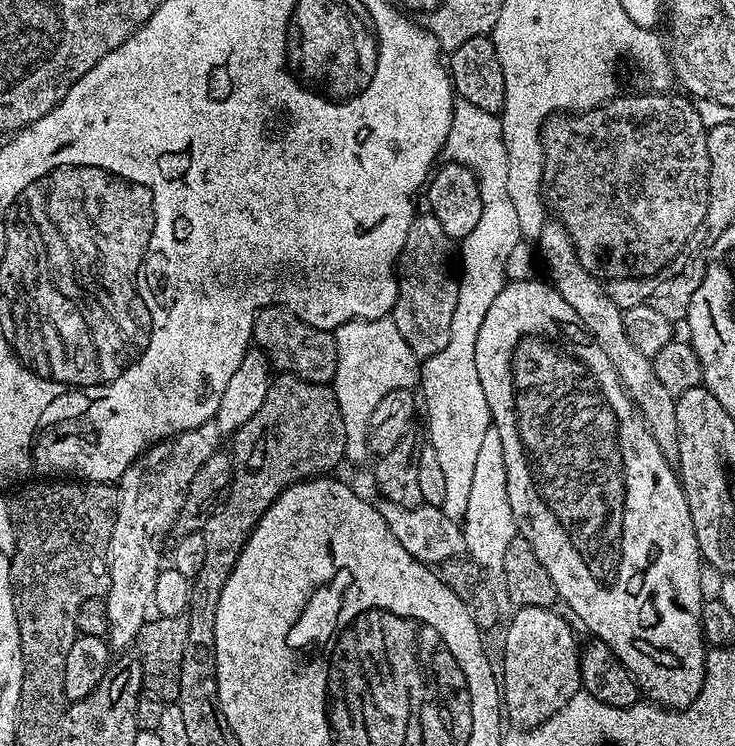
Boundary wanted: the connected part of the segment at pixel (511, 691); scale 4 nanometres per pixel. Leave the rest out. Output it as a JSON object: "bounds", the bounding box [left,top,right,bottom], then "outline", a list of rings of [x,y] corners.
{"bounds":[502,607,581,730],"outline":[[[517,607],[504,632],[502,708],[520,730],[546,722],[581,691],[580,649],[576,632],[552,608]]]}

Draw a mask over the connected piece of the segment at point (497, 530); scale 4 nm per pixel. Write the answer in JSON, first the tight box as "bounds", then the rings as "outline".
{"bounds":[462,426,518,577],"outline":[[[495,426],[488,428],[482,437],[482,447],[474,469],[474,482],[470,489],[470,503],[466,506],[462,527],[467,555],[477,566],[483,568],[489,577],[499,577],[502,573],[502,557],[506,554],[506,546],[510,546],[510,538],[517,536],[518,525],[510,510],[502,438]]]}

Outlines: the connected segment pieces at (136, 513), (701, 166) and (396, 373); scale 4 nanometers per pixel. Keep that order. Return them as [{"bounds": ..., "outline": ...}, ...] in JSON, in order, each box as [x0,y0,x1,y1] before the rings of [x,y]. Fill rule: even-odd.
[{"bounds":[106,422,222,650],"outline":[[[215,422],[191,428],[153,444],[120,475],[116,521],[108,547],[110,586],[106,593],[109,620],[106,639],[113,649],[128,650],[135,645],[140,627],[153,607],[154,588],[162,569],[160,547],[164,539],[169,539],[172,523],[182,510],[190,478],[221,447],[220,439],[222,433]]]},{"bounds":[540,94,710,281],"outline":[[[652,94],[656,96],[624,96],[613,98],[598,108],[585,112],[549,116],[540,129],[540,145],[544,151],[544,178],[542,196],[547,207],[554,211],[555,219],[566,226],[576,251],[576,259],[587,272],[605,281],[618,278],[643,278],[662,271],[686,246],[686,242],[702,226],[708,205],[708,179],[710,178],[710,154],[708,153],[708,129],[700,117],[700,109],[687,95]]]},{"bounds":[330,318,421,464],"outline":[[[390,318],[351,320],[335,329],[334,335],[338,346],[338,370],[330,387],[336,394],[338,410],[342,410],[342,422],[346,426],[344,455],[347,463],[364,464],[370,457],[368,427],[378,402],[395,388],[419,385],[421,361]]]}]

